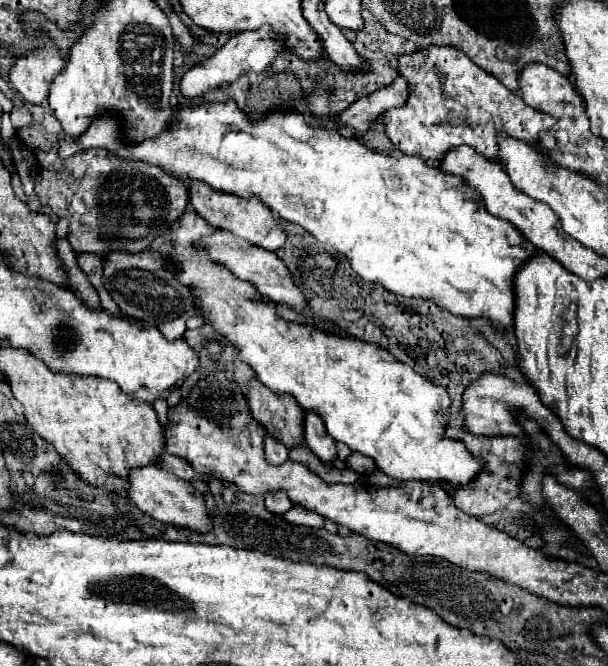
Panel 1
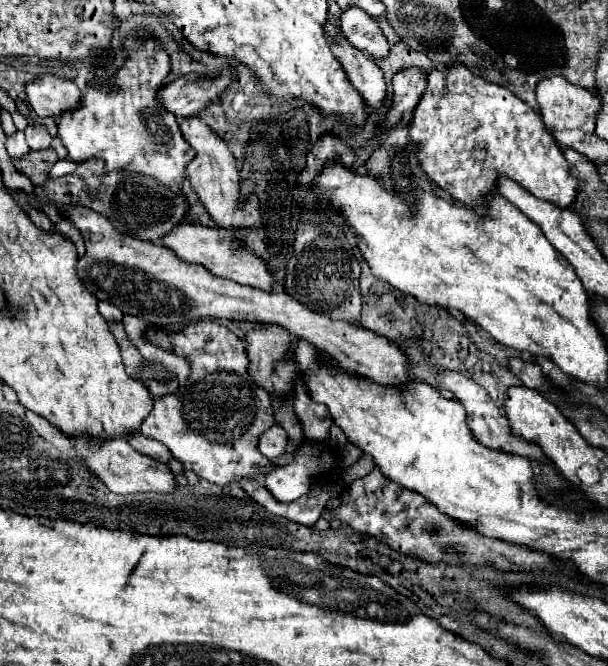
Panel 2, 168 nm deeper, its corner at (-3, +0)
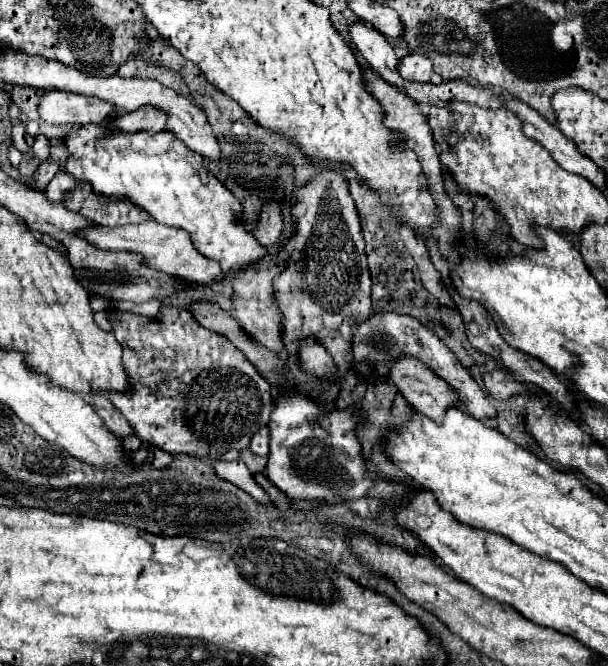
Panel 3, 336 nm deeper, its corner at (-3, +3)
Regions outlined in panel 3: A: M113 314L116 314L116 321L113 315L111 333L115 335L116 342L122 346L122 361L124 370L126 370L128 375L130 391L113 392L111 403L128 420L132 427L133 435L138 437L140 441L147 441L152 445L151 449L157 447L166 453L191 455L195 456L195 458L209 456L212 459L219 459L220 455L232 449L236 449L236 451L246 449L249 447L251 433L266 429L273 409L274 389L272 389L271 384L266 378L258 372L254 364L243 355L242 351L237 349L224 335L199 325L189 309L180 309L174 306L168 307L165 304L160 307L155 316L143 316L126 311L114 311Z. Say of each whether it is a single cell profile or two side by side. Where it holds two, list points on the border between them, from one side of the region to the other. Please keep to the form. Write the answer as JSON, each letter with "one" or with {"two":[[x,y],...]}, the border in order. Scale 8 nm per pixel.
{"A":"one"}

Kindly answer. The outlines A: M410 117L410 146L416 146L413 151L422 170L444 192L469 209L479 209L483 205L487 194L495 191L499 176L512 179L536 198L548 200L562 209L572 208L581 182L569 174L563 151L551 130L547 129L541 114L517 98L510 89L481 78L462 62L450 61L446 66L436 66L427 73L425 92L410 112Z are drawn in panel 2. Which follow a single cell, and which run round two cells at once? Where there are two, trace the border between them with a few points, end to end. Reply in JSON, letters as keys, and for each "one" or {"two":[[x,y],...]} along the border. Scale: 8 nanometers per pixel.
{"A":"one"}

